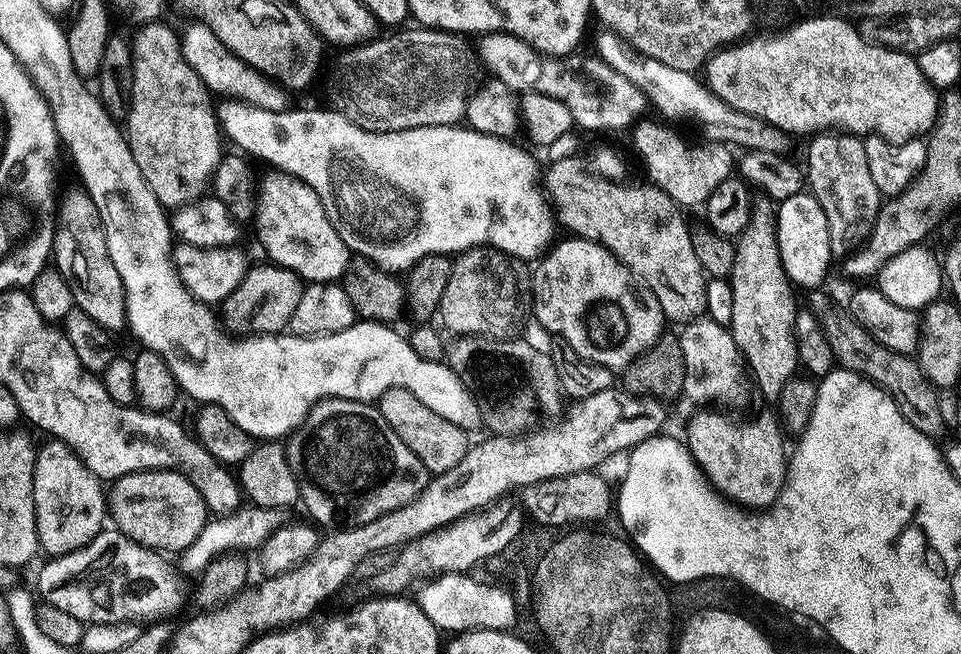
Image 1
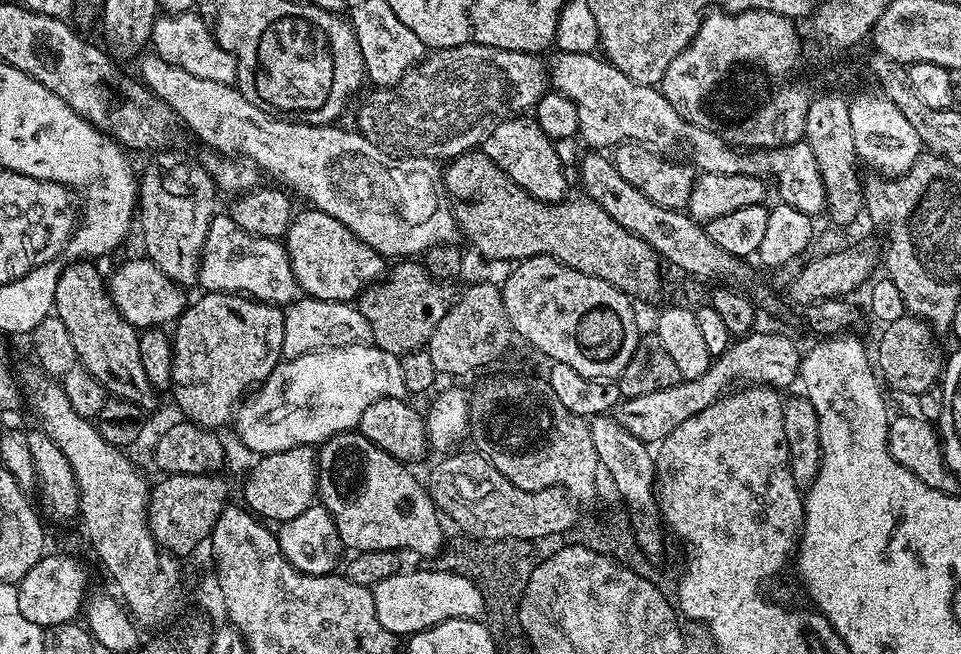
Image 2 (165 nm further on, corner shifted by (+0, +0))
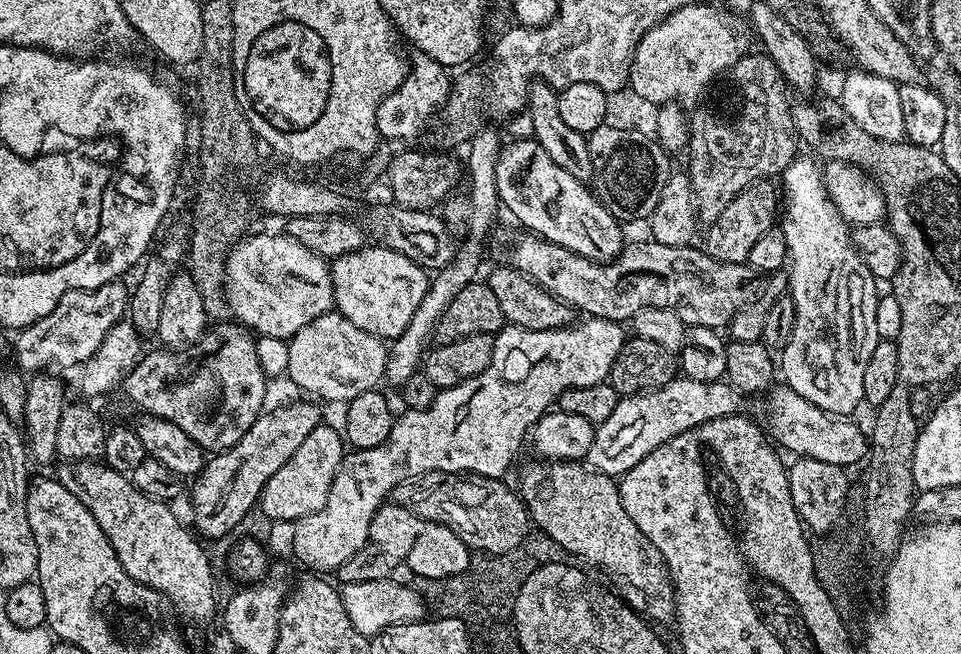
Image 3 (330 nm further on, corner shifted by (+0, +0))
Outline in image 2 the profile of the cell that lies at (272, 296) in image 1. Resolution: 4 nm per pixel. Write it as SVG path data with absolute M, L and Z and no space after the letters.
M205 291L204 296L200 296L196 301L189 303L185 307L183 314L180 315L179 320L175 321L174 335L172 336L172 382L174 385L174 393L176 392L176 404L185 412L187 419L193 424L202 426L203 428L210 428L213 430L220 430L220 427L228 421L228 423L235 417L235 411L239 407L241 400L254 387L263 383L266 377L277 367L283 357L284 347L282 346L285 338L285 311L275 304L262 303L260 300L253 300L252 297L241 296L239 293L232 292L210 292Z

